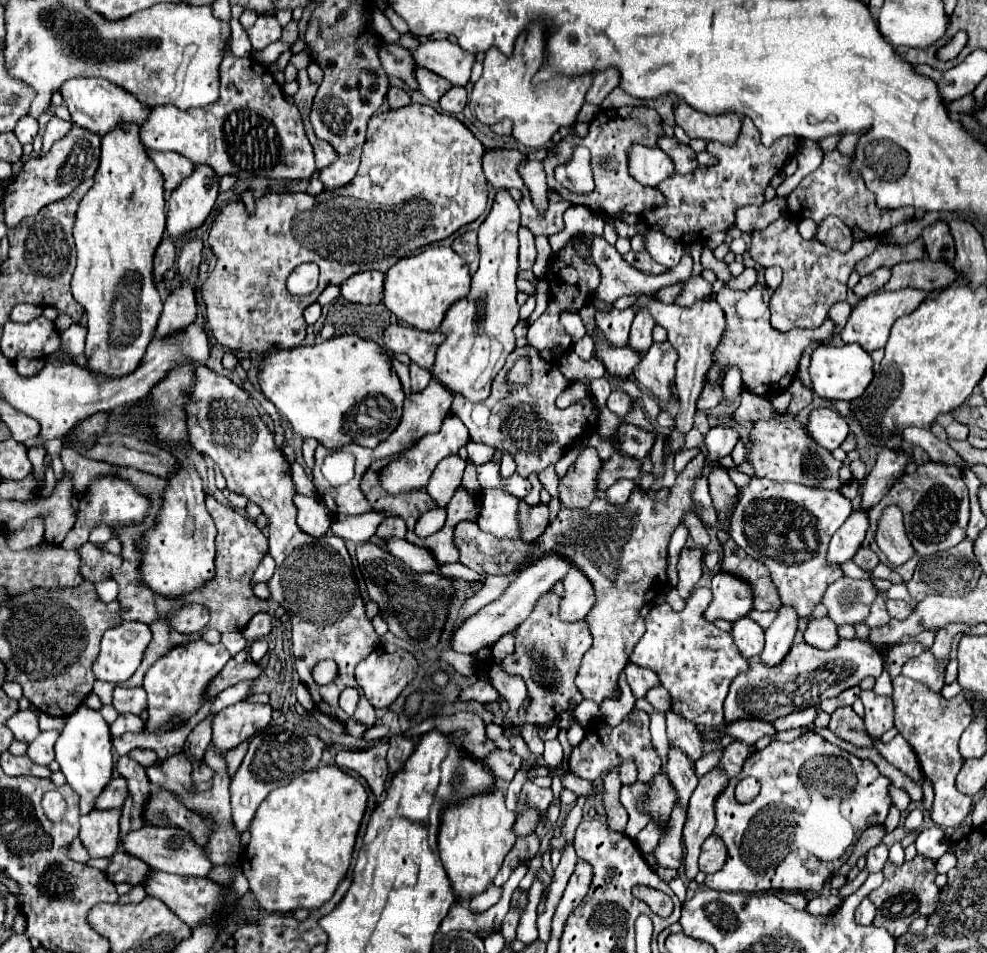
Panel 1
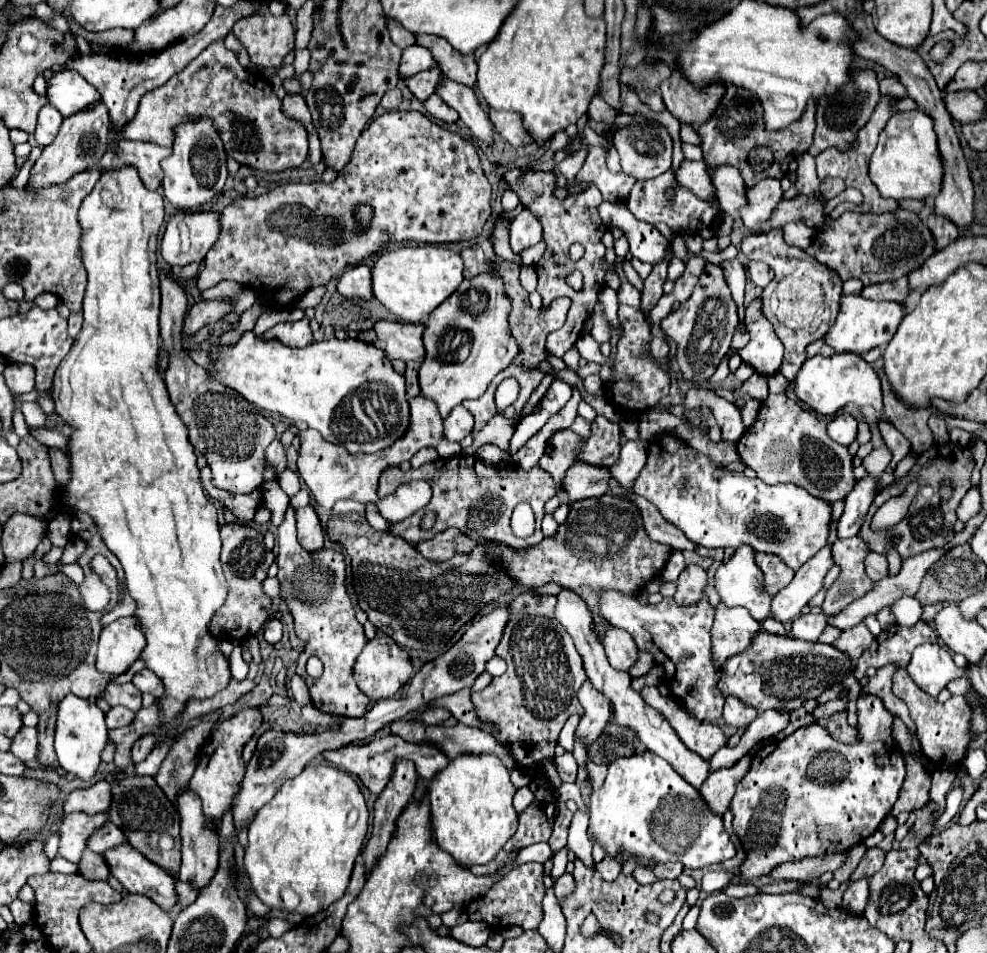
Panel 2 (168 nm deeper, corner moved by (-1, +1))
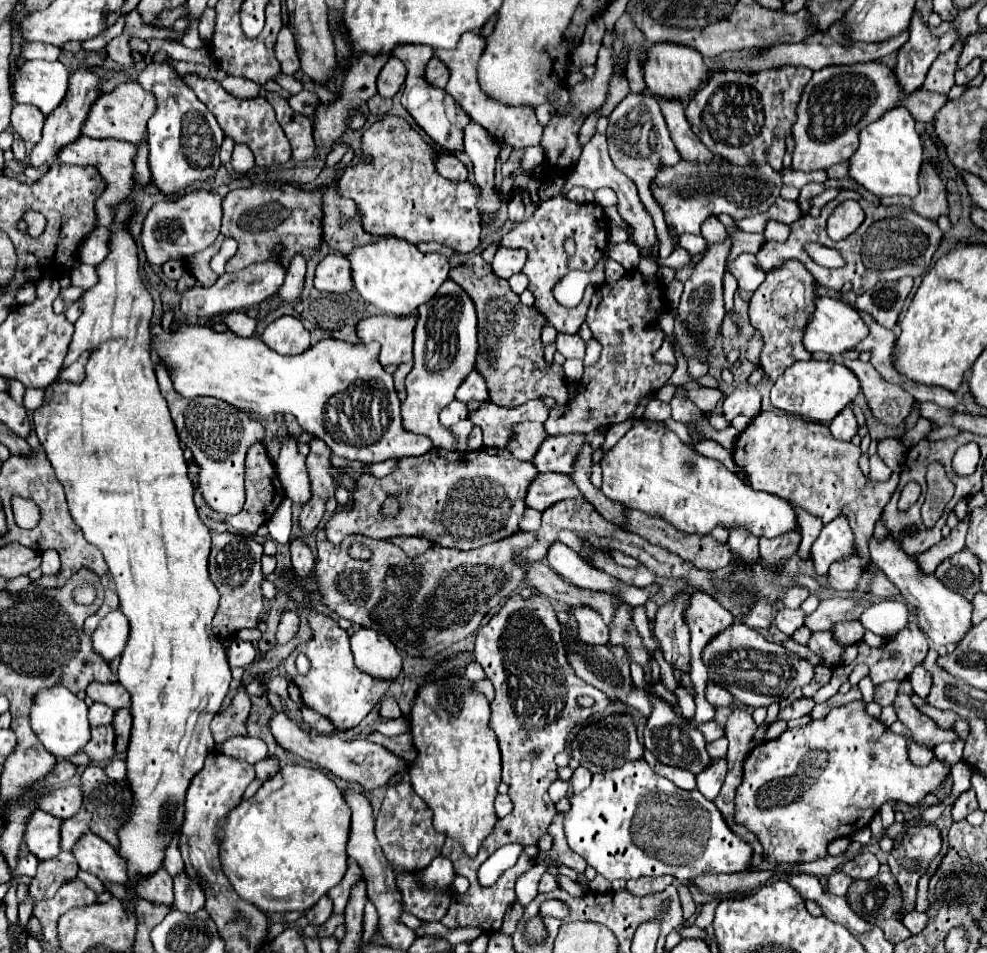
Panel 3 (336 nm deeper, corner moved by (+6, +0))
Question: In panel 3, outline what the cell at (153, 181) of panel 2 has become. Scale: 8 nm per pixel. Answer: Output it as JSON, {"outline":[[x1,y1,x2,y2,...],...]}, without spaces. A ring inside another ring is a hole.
{"outline":[[79,136,75,142,67,144,57,152,57,162,59,164,79,164,79,166,95,166,99,174,107,180,109,188,97,198,95,202,95,224,97,226,107,226,115,218,115,204,119,204,123,198,129,196,133,188,133,156,135,156,135,146,127,144,123,140,95,140,87,136]]}

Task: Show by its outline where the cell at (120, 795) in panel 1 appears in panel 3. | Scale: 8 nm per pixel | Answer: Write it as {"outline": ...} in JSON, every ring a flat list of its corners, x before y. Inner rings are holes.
{"outline":[[63,786,63,788,49,790,37,800,37,808,55,818,67,820,67,816,73,816,81,808,81,788]]}

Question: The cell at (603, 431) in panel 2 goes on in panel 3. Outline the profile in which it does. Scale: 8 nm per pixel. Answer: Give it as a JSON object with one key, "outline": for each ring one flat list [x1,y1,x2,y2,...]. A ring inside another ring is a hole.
{"outline":[[553,436,545,438,533,456,531,464,539,472,559,472,569,474,571,464,575,462,577,452,581,450,581,444,585,442,585,436]]}

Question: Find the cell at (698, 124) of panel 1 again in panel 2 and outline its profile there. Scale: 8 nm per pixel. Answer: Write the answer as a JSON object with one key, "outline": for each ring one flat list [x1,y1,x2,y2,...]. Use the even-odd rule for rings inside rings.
{"outline":[[674,71,672,77,660,85,660,95,664,99,666,109,680,123,694,127,706,123,716,113,724,93,724,85,714,85,706,91,694,91,694,87,690,87,686,79,678,75,678,71]]}

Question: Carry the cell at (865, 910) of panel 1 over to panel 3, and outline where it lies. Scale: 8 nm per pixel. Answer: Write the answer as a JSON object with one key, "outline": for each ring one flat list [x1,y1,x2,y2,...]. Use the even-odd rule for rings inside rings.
{"outline":[[835,872,835,874,831,874,831,876,829,876,827,890,829,890,831,894,845,896,845,892,847,892,847,888,849,888,849,884,851,884,851,882,853,882,853,880,851,880,851,878,847,878,843,872]]}

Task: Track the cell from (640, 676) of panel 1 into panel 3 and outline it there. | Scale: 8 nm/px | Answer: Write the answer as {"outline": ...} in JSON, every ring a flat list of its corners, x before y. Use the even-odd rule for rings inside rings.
{"outline":[[589,606,569,608,567,610,575,622,579,638,587,644,607,644,607,624,603,622,601,614]]}

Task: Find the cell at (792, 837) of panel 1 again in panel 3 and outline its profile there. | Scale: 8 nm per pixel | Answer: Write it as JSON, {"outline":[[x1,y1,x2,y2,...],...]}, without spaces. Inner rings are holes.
{"outline":[[859,700,859,702,849,702,847,706,841,706,841,708,833,708,823,720,813,720,809,722,807,726,801,726,801,728,791,728,791,730,785,730,777,740,765,740,763,744,755,746,751,750,751,756,747,758,747,764,743,766,743,784,739,786,739,792,737,792,737,812,735,812,735,820,739,820,739,824,751,828,751,832,757,834,757,838,761,840,763,848,765,848,765,860,773,862,773,864,791,864,791,862,813,862,817,858,823,858,827,856,827,846,831,840,839,838,839,836,851,836,855,830,867,826,871,822,871,818,875,816,875,812,879,810,881,804,885,804,887,800,897,800,897,802,905,802,905,804,917,804,921,802,927,794,935,792,941,782,949,776,951,772,951,766,943,760,937,760,933,758,927,766,915,766,911,760,909,760,909,740,901,734,895,734,891,732,885,724,881,724,877,718,871,718,867,712,865,712,865,704]]}

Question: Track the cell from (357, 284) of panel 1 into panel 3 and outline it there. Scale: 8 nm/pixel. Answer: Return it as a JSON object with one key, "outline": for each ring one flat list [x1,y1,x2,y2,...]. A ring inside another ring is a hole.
{"outline":[[327,254,325,258,321,258,315,270,313,284,317,290,333,294,345,294,353,290,351,268,347,264,347,258,339,254]]}

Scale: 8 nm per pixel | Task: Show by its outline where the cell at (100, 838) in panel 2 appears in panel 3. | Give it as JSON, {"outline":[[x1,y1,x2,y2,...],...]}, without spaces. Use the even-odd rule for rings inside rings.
{"outline":[[81,808,75,816,63,820,63,824,61,824,61,848,71,850,75,840,79,840,79,836,89,830,89,822,91,822,91,816,87,816,85,808]]}

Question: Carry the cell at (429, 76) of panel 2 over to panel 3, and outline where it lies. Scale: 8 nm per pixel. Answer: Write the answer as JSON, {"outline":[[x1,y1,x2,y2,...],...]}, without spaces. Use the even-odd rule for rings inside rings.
{"outline":[[437,56,427,64,427,78,431,80,431,84,435,84,437,88,445,88,447,80,449,80,449,70,445,66,443,60,439,60]]}

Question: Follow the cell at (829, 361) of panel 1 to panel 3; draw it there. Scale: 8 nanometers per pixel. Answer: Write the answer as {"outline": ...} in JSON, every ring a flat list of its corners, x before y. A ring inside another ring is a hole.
{"outline":[[795,362,789,366,771,388,771,404,773,408,815,422,831,422,859,392,857,376,845,368,841,362]]}

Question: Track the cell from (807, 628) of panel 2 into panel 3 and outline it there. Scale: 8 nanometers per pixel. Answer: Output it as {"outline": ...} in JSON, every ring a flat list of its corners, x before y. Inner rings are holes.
{"outline":[[781,608,781,610,777,610,777,614,775,614,775,624,777,624,777,628,779,628,781,632,785,632,787,636,791,636,797,628,801,628,801,626,803,626,803,620,805,620,805,612,803,612,801,608,795,608,795,610,791,610,791,608]]}

